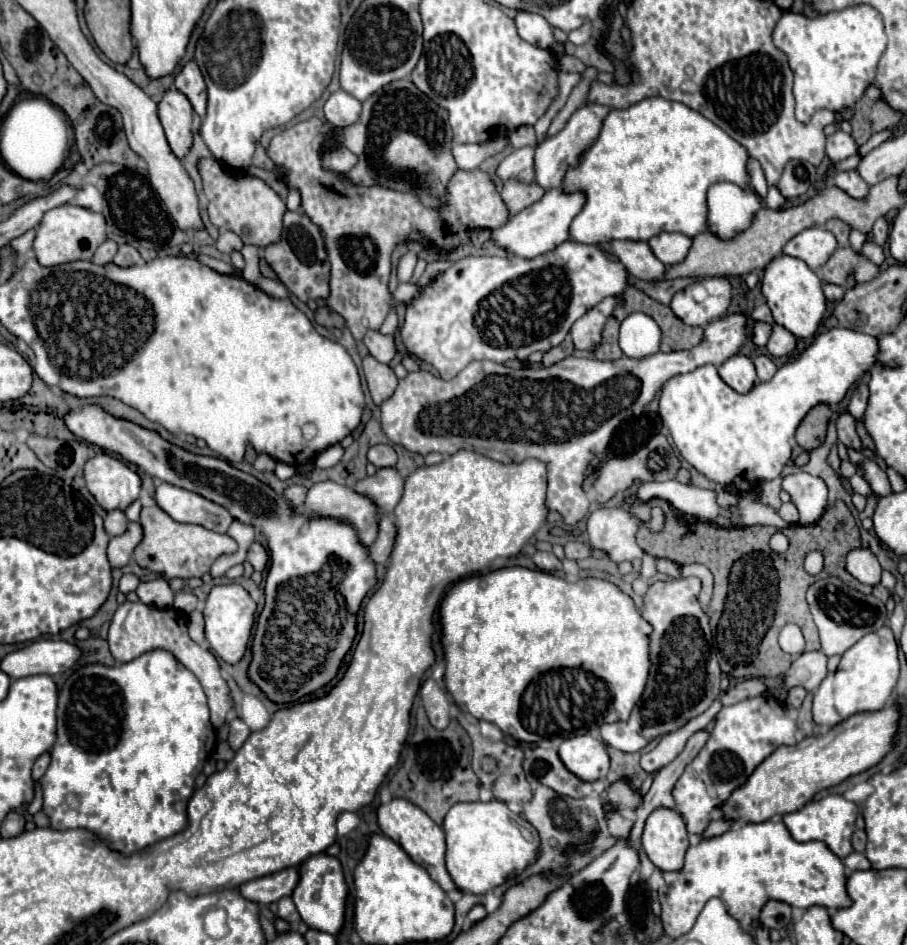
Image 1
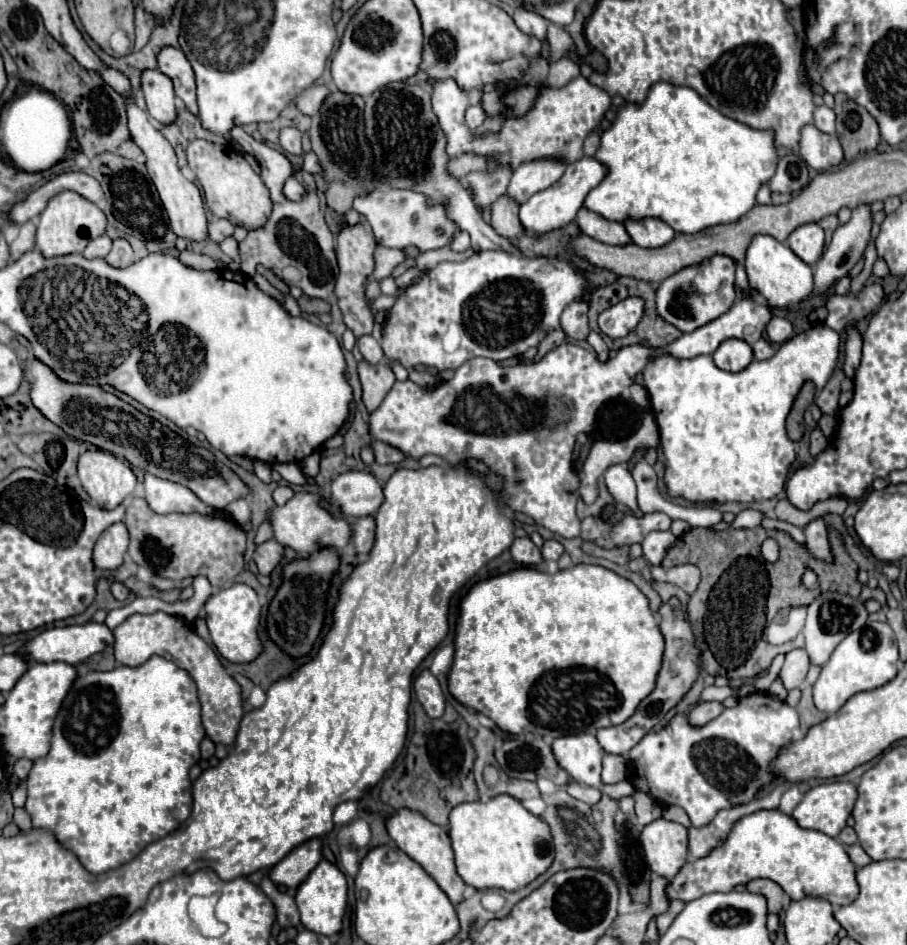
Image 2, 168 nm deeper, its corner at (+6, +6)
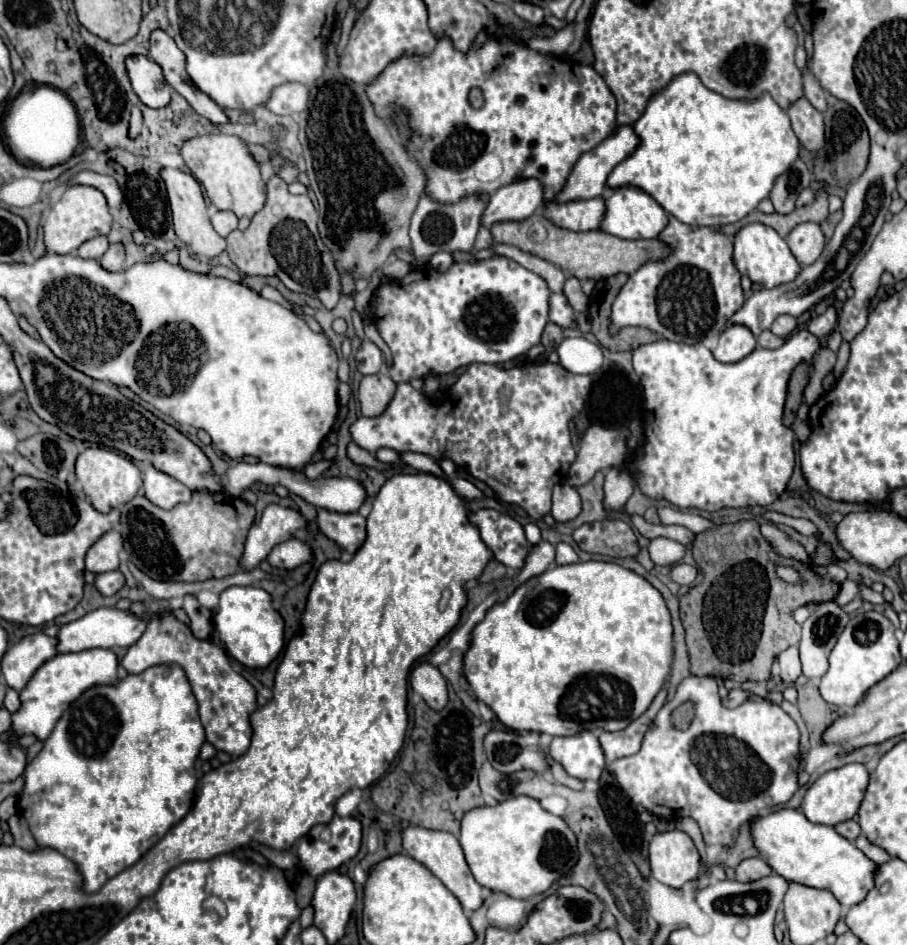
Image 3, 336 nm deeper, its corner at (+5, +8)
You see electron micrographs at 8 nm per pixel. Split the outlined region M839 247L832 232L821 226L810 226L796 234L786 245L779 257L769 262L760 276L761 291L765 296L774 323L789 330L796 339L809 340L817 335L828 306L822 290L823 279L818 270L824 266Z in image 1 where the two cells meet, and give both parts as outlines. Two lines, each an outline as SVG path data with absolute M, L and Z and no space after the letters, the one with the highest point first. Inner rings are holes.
M810 226L788 241L781 255L798 258L818 272L836 251L836 247L839 245L832 232L821 226Z
M779 255L769 262L760 276L761 291L765 296L774 323L789 330L796 339L809 340L817 335L828 306L822 290L823 279L806 263L792 256Z

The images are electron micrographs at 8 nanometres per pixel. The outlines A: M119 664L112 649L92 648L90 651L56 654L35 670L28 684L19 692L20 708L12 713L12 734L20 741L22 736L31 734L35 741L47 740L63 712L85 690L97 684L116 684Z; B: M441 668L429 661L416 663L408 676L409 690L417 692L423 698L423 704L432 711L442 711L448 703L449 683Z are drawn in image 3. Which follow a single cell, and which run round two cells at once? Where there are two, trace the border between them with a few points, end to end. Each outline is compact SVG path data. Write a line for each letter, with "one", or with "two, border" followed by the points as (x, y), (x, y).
A: one
B: one

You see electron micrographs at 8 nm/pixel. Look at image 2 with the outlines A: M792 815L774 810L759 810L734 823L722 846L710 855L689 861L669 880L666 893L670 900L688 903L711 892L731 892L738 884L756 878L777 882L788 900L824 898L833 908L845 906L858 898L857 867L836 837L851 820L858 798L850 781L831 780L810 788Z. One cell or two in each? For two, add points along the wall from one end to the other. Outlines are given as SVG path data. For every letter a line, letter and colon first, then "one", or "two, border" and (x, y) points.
A: two, border (792, 815), (791, 817), (802, 827), (818, 829), (835, 838)

